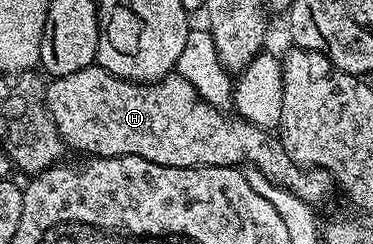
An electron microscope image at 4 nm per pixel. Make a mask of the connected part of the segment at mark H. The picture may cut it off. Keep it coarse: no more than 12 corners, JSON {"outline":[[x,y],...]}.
{"outline":[[93,63],[52,77],[48,114],[80,155],[162,167],[249,161],[320,207],[328,170],[223,117],[178,75]]}

